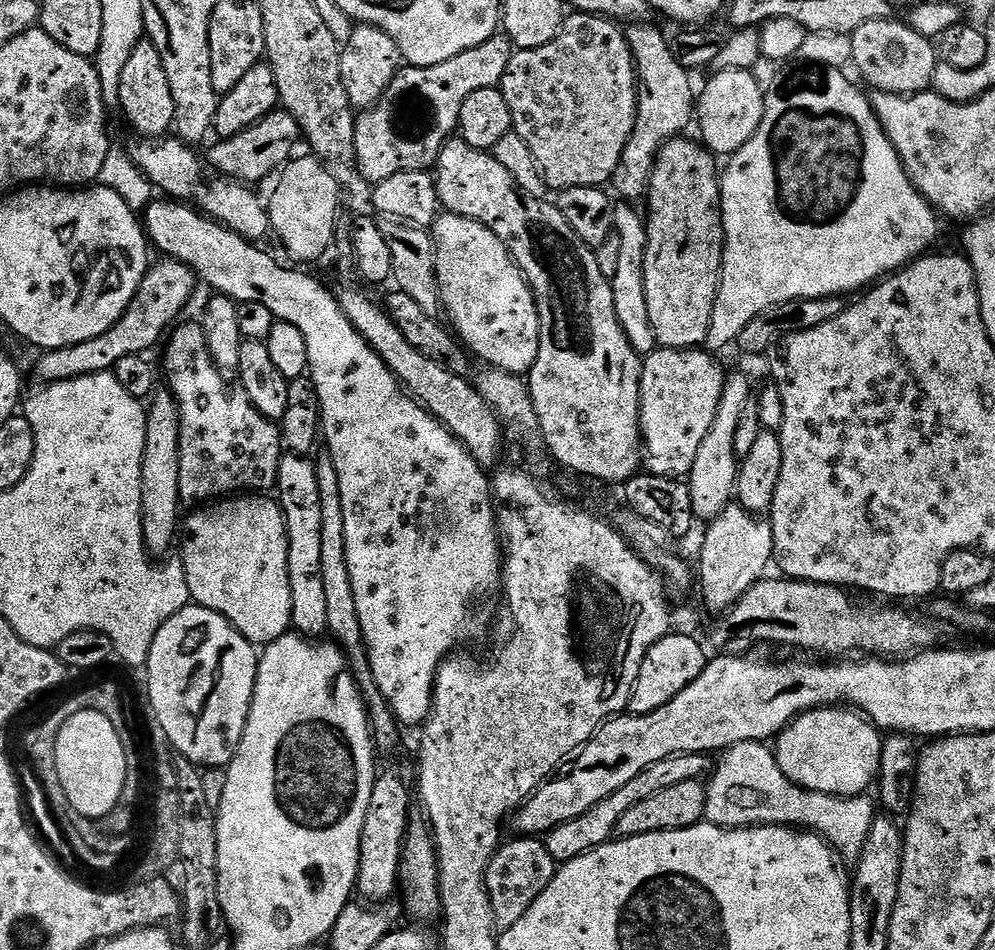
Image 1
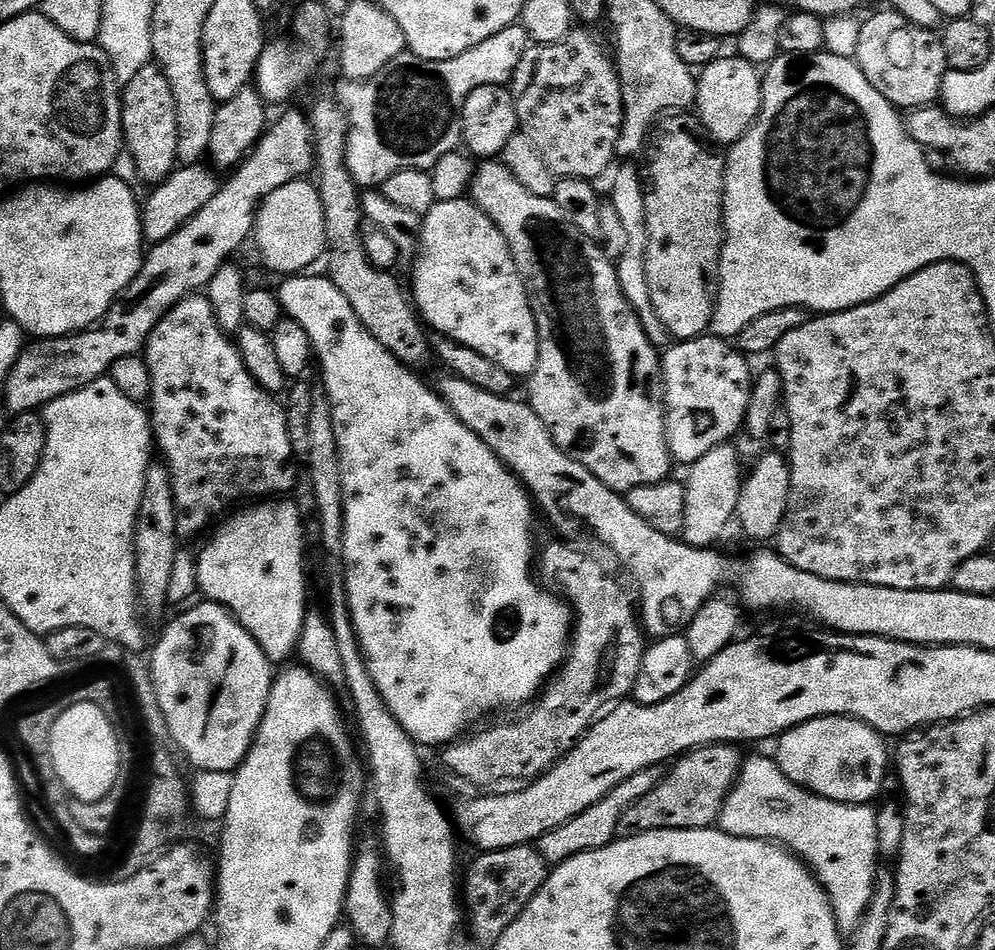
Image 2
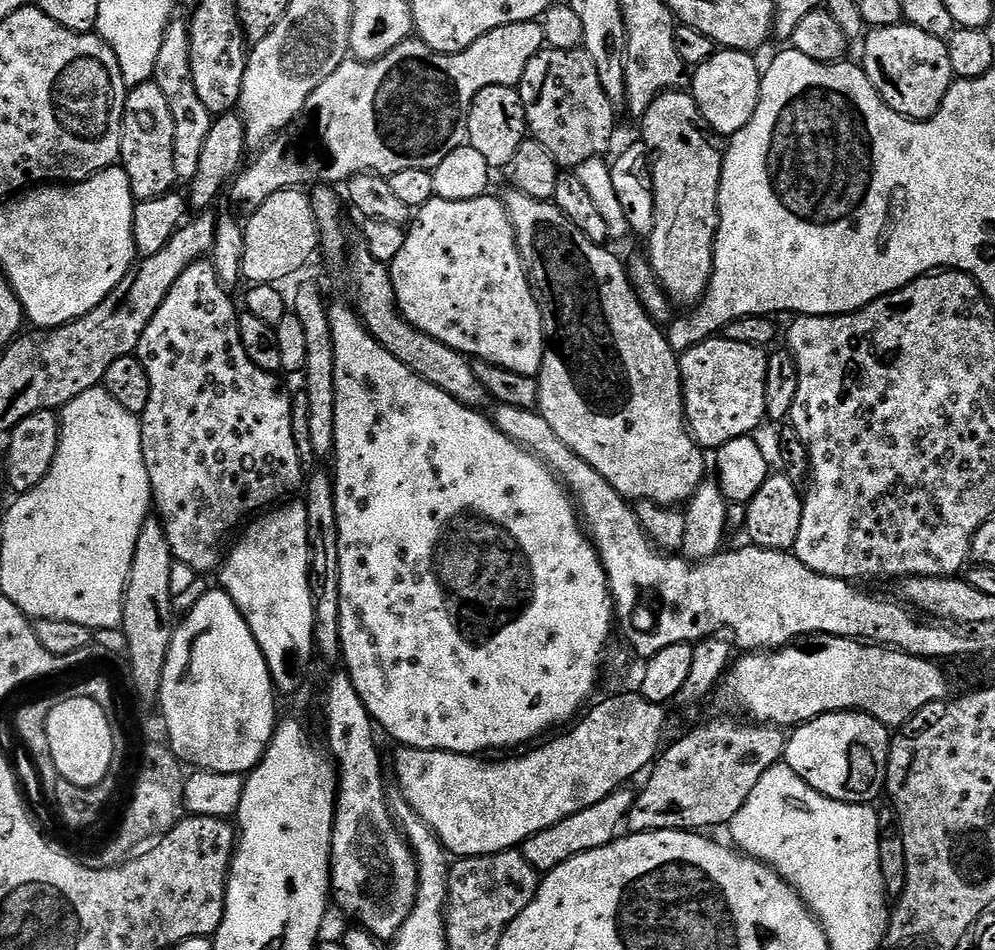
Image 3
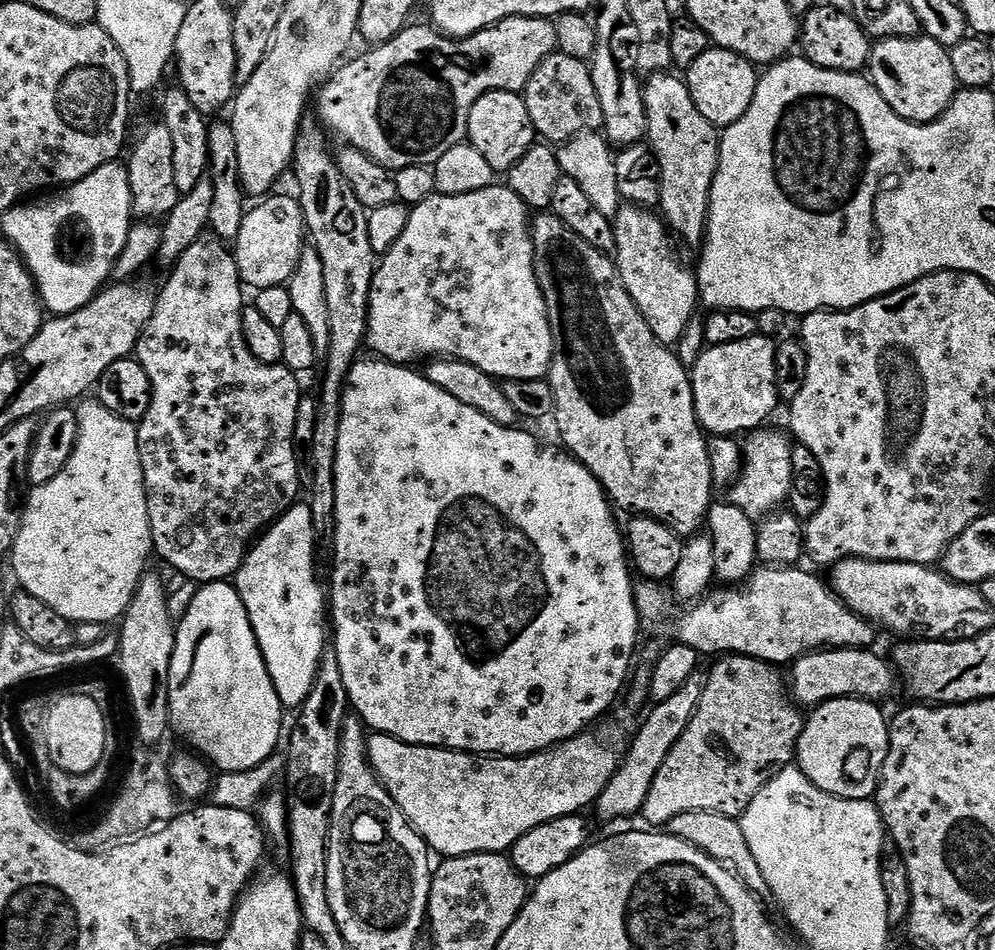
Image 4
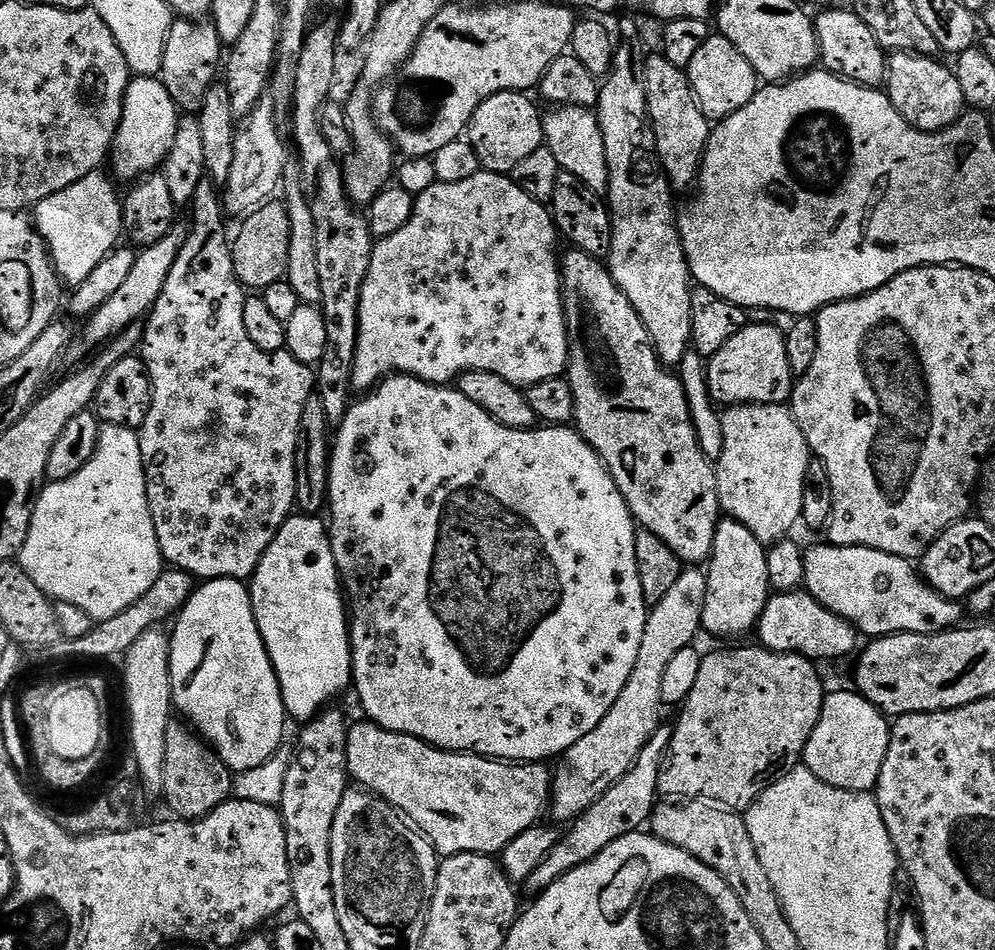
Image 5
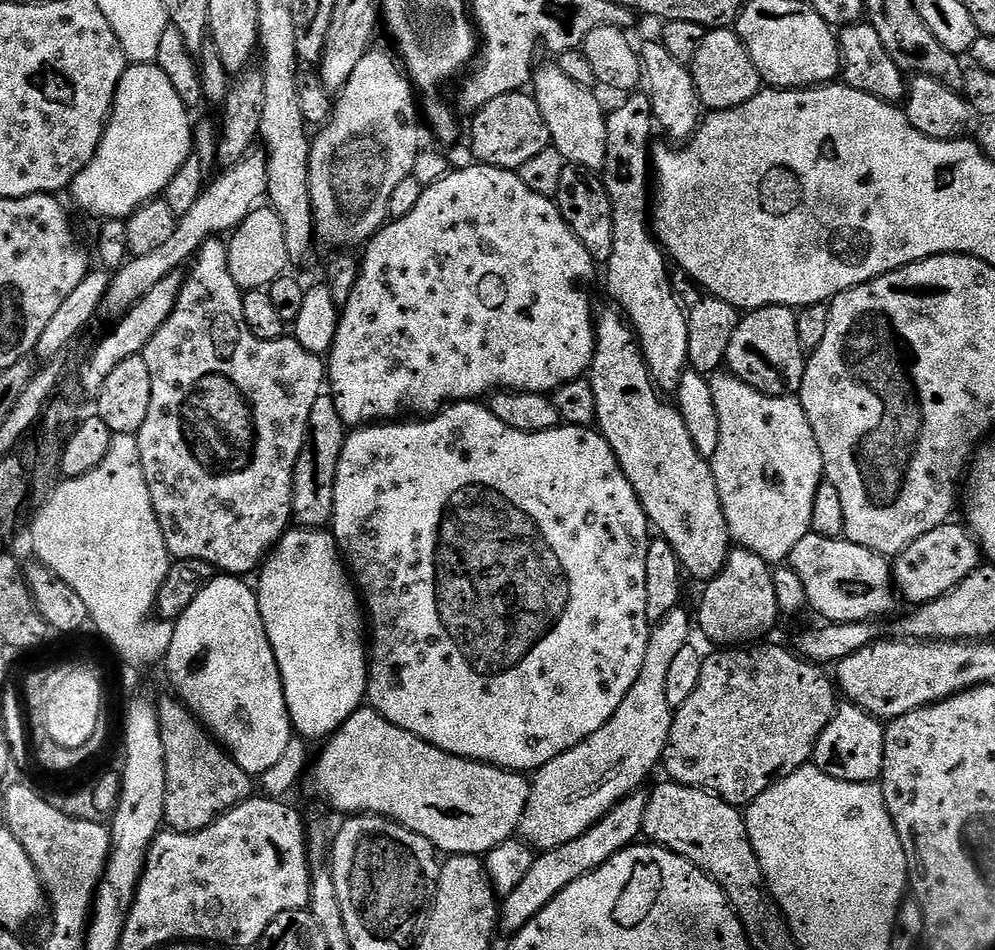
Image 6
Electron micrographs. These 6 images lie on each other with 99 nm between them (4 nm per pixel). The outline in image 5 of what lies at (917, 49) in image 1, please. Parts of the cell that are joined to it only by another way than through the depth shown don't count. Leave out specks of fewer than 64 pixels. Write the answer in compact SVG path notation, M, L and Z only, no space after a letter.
M894 52L888 58L886 91L894 110L920 132L940 132L955 124L966 111L955 71L939 59L913 52Z

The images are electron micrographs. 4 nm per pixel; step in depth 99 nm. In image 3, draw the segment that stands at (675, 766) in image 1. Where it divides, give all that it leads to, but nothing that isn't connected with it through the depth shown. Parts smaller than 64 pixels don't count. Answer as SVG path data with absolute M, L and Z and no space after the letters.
M628 791L612 792L606 798L602 798L602 802L598 802L546 830L538 830L538 834L526 838L522 845L526 862L530 862L530 866L534 866L537 874L547 874L553 872L558 866L562 866L562 862L566 862L578 854L598 850L611 840L617 839L618 833L625 827L628 812L636 801L636 792Z

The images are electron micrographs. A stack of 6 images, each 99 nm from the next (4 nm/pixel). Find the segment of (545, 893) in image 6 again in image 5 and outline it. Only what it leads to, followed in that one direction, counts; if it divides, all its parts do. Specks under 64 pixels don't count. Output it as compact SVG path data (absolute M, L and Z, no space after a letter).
M662 726L652 735L650 742L646 744L631 770L618 782L614 782L614 786L610 790L606 790L606 794L602 794L602 798L598 798L598 802L589 806L581 814L580 819L569 827L572 829L568 833L565 831L561 835L560 841L554 846L554 850L548 852L542 866L538 866L538 870L534 870L534 874L530 874L526 885L527 891L532 891L532 894L544 892L554 882L558 882L558 878L570 874L570 870L574 870L578 866L590 862L598 854L602 854L602 850L606 850L606 846L610 846L610 842L631 832L641 831L651 821L652 812L656 809L660 796L658 774L662 770L664 755L668 753L671 741L672 728L668 726Z

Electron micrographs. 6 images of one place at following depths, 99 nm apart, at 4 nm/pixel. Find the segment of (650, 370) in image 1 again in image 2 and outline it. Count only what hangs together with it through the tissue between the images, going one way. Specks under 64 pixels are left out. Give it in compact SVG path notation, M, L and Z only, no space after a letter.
M705 334L693 340L682 340L673 343L663 353L660 362L662 387L664 389L664 417L666 418L666 435L668 448L672 452L673 461L677 465L690 466L702 458L702 454L710 454L714 446L729 443L732 435L744 427L746 406L750 406L750 394L754 379L754 368L751 368L749 357L739 347L732 348L727 339Z

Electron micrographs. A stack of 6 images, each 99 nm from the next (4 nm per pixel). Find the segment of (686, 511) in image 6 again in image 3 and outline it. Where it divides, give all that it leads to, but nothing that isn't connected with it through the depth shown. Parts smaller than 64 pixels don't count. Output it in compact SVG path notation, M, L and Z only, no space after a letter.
M508 190L508 193L503 194L502 201L510 222L514 226L520 257L524 263L524 269L528 272L530 290L534 294L534 298L538 302L538 310L542 314L544 357L538 373L540 382L538 411L540 416L546 418L546 422L550 422L550 430L554 430L554 434L558 434L558 438L562 438L562 442L566 442L566 446L570 446L570 450L574 450L574 454L578 454L578 458L582 458L582 462L594 466L594 470L598 470L598 474L602 474L602 478L606 478L606 482L610 482L610 486L614 486L614 490L618 490L618 494L625 500L629 502L649 500L669 506L683 505L692 497L694 490L698 490L698 486L705 483L705 453L700 445L693 440L692 434L688 430L688 422L684 418L684 387L680 381L678 353L671 349L665 329L660 329L663 327L653 320L642 306L640 296L628 277L625 261L623 259L620 261L611 252L611 247L590 242L590 238L586 238L586 234L582 234L582 230L578 230L578 226L571 224L566 218L566 214L562 214L562 210L558 210L555 204L547 200L532 200L526 194Z

